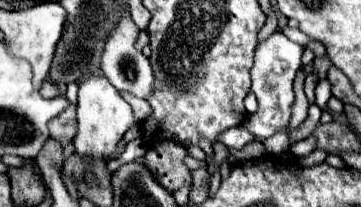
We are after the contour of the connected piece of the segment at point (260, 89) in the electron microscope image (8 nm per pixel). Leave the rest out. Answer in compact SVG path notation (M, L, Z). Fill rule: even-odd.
M274 32L264 44L258 46L254 66L250 70L252 76L252 92L258 100L258 110L250 116L244 118L242 126L248 128L258 138L268 138L276 132L282 132L290 124L290 114L292 114L292 104L294 104L294 92L292 92L292 82L296 76L296 70L300 68L300 58L302 58L304 48L292 40L288 40L282 32Z

